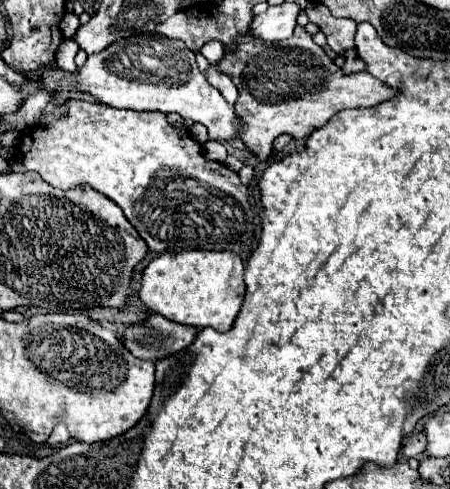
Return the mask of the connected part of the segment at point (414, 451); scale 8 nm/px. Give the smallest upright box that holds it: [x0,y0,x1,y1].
[400,431,426,459]

